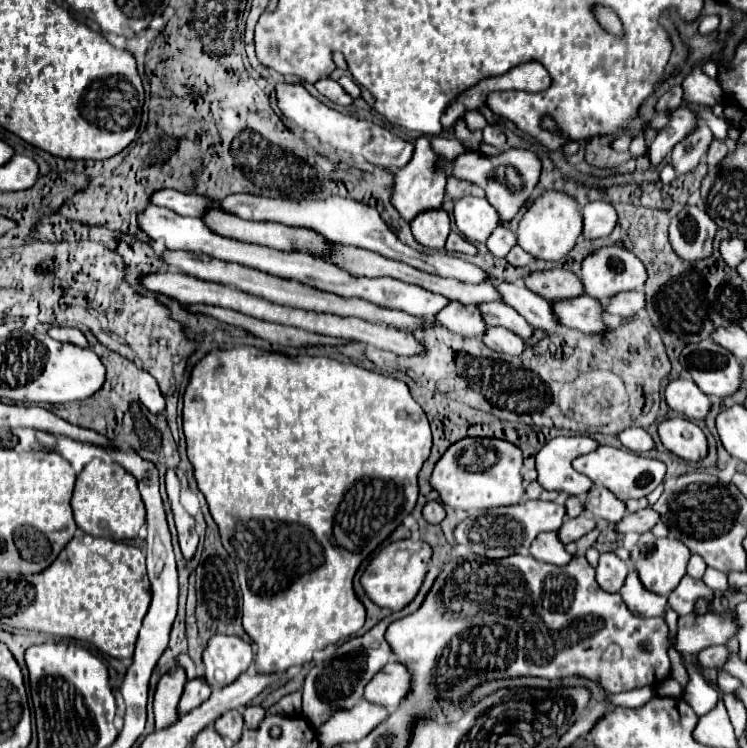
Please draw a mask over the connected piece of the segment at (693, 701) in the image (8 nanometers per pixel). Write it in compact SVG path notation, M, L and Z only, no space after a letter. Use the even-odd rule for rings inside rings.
M687 662L687 670L689 670L689 676L691 676L691 680L689 680L689 684L685 686L685 700L687 700L687 704L695 710L695 714L697 716L703 716L703 714L707 714L709 710L713 710L715 706L717 706L717 702L719 702L719 696L717 696L717 692L715 692L715 688L711 688L709 684L707 684L707 680L705 678L711 678L711 680L715 680L717 678L717 672L715 670L705 670L705 672L699 672L695 666L691 666L689 662Z

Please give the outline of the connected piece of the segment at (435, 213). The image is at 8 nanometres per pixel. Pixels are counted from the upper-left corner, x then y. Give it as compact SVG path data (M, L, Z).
M427 210L411 222L411 232L421 246L433 248L433 250L443 250L445 240L451 232L449 216L445 210Z

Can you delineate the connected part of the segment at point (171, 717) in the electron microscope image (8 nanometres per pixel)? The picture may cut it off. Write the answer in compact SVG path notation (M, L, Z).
M179 664L161 676L155 690L155 700L153 700L157 730L163 730L177 720L177 704L183 694L185 682L187 682L185 668Z

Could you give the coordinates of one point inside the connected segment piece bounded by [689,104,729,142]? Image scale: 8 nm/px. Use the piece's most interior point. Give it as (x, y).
(719, 127)

